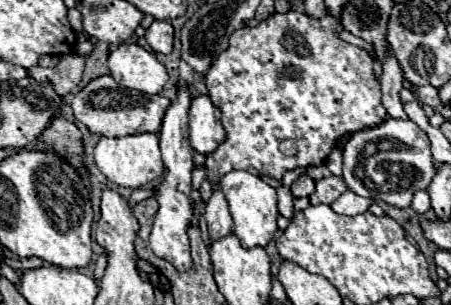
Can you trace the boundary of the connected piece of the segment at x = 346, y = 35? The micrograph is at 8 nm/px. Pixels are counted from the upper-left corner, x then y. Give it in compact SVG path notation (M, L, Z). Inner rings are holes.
M339 28L337 33L341 39L367 50L371 54L374 61L377 59L373 47L363 39L352 35L351 33L344 30L343 28Z

